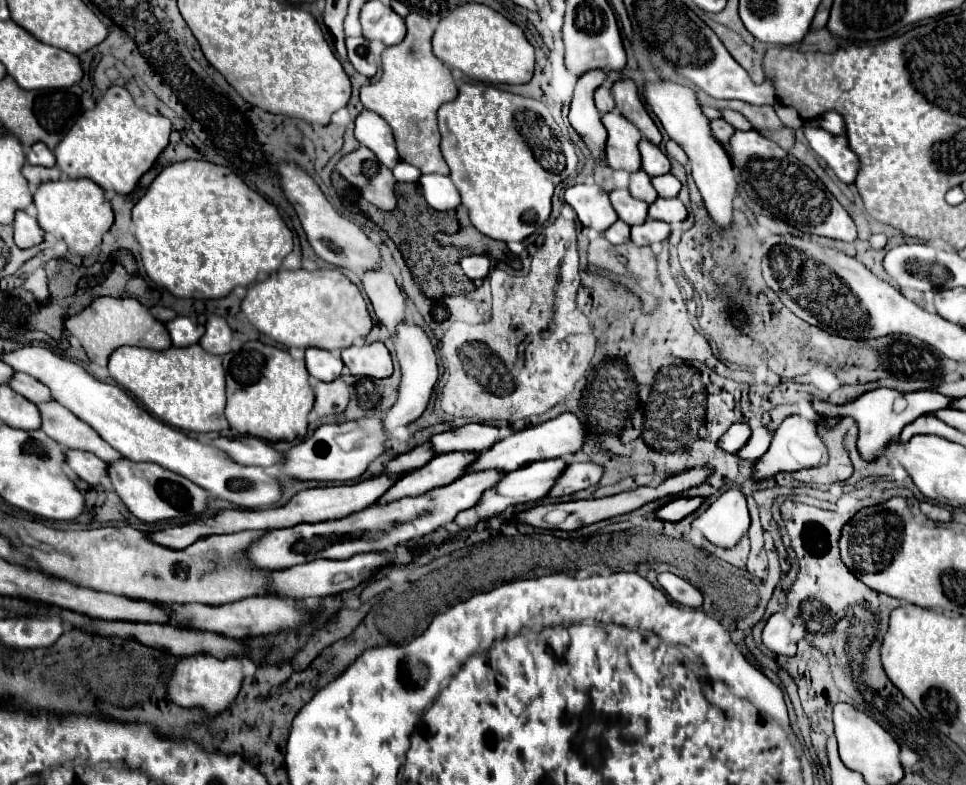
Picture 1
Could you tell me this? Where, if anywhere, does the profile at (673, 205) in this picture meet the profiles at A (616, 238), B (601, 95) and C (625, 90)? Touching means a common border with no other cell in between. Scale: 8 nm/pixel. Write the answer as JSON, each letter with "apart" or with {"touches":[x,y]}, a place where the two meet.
{"A":"apart","B":"apart","C":"apart"}

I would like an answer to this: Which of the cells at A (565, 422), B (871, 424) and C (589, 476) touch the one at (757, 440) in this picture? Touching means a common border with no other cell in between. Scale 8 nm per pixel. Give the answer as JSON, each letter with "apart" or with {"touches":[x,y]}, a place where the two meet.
{"A":"apart","B":"apart","C":"apart"}

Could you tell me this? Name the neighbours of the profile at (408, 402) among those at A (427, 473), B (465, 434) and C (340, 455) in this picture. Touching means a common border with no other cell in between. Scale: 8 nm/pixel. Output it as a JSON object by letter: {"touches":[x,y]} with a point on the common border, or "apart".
{"A":"apart","B":"apart","C":{"touches":[381,424]}}

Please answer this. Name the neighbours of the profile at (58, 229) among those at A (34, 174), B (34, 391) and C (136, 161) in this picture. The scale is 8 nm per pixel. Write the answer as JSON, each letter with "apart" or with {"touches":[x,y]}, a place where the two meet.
{"A":{"touches":[48,180]},"B":"apart","C":{"touches":[95,182]}}

